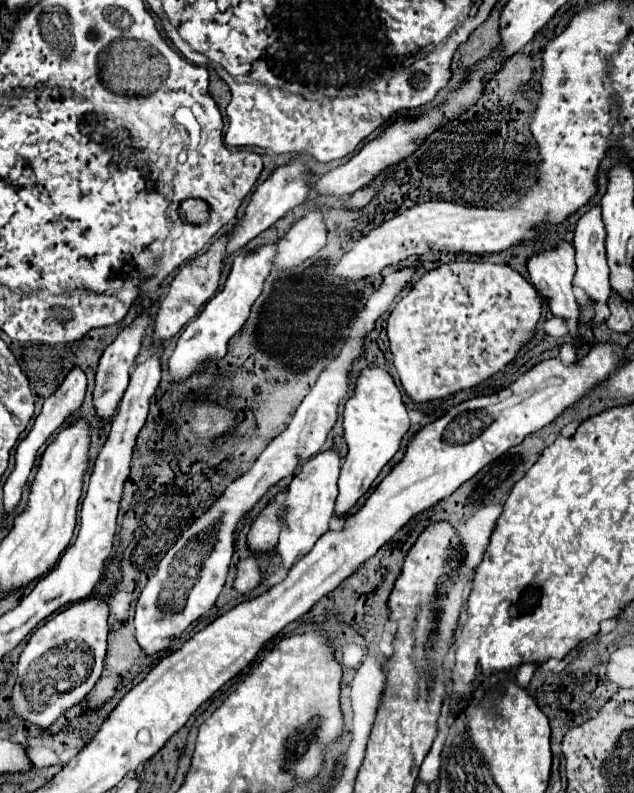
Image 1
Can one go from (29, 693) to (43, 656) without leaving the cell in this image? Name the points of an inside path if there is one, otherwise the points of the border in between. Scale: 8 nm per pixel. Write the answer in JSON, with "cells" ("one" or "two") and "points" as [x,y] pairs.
{"cells":"one","points":[[31,673]]}

